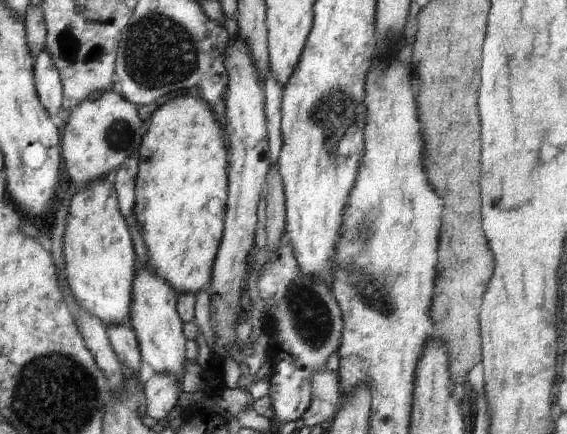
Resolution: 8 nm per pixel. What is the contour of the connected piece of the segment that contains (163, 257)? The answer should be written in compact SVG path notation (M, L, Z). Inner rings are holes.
M194 93L179 95L159 106L151 116L149 128L139 147L135 179L135 218L147 246L148 264L178 294L197 294L211 280L211 268L223 232L228 200L228 148L223 144L222 127L209 104Z

